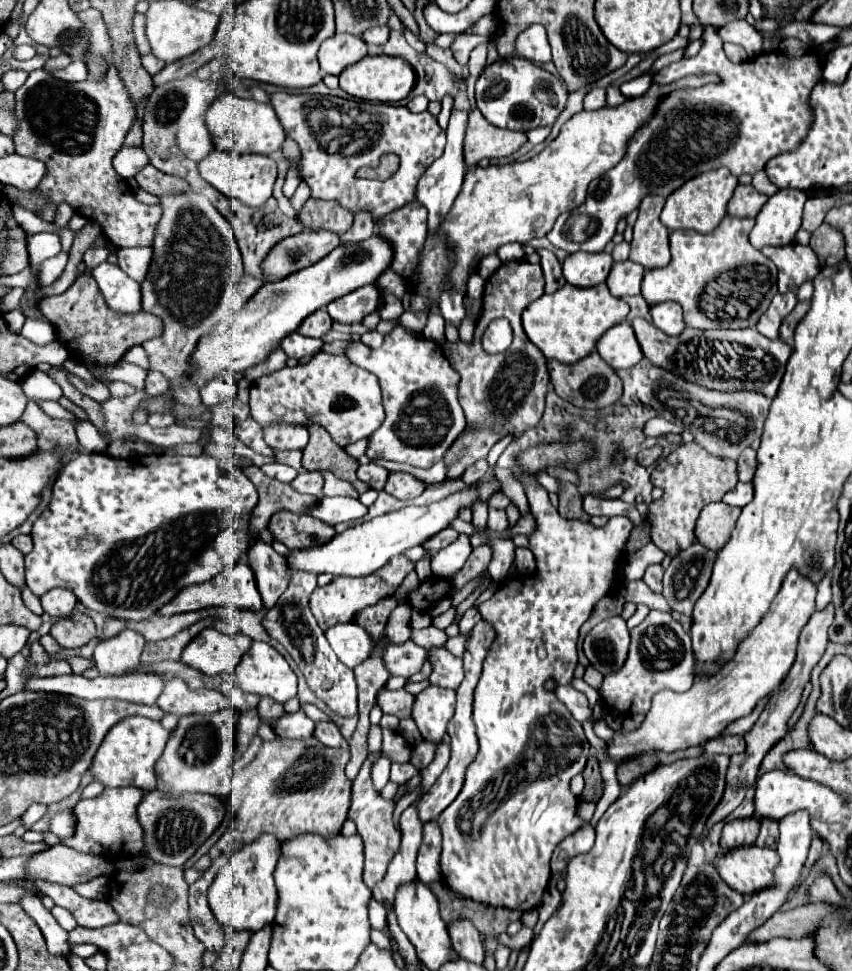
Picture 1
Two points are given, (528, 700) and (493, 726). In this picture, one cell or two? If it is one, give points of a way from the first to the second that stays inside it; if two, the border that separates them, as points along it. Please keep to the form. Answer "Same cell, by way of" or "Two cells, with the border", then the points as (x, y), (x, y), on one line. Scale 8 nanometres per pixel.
Same cell, by way of (499, 726)

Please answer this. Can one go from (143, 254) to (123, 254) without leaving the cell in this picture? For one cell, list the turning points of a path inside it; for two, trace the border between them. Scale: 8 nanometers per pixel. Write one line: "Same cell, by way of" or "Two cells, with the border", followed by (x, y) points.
Same cell, by way of (133, 254)

